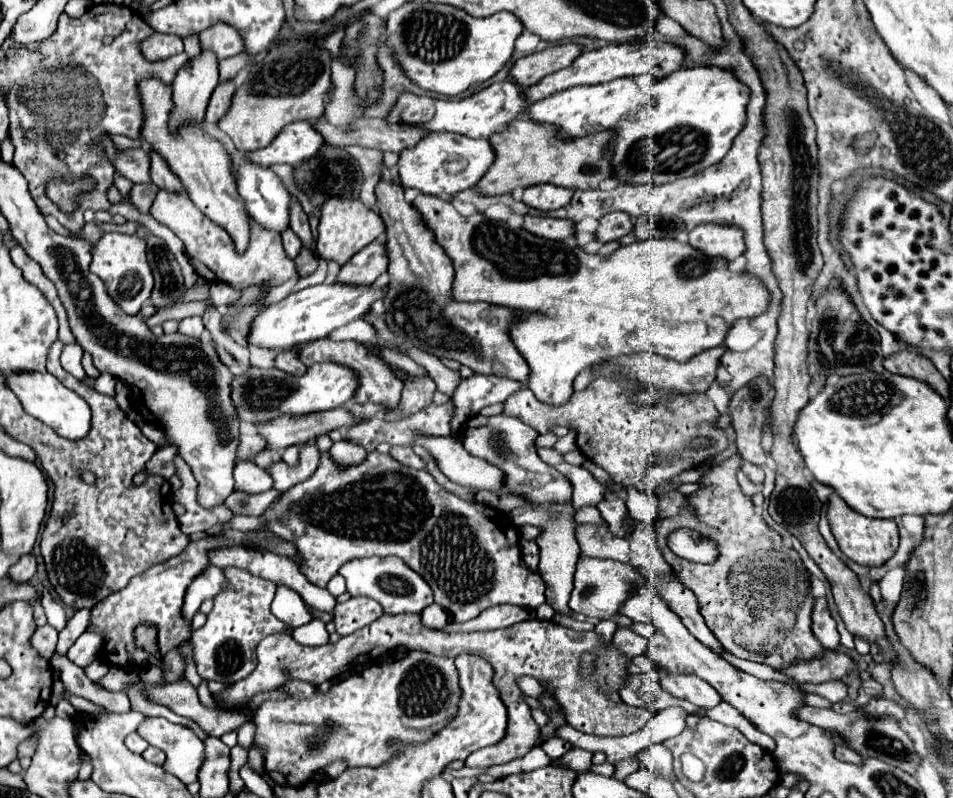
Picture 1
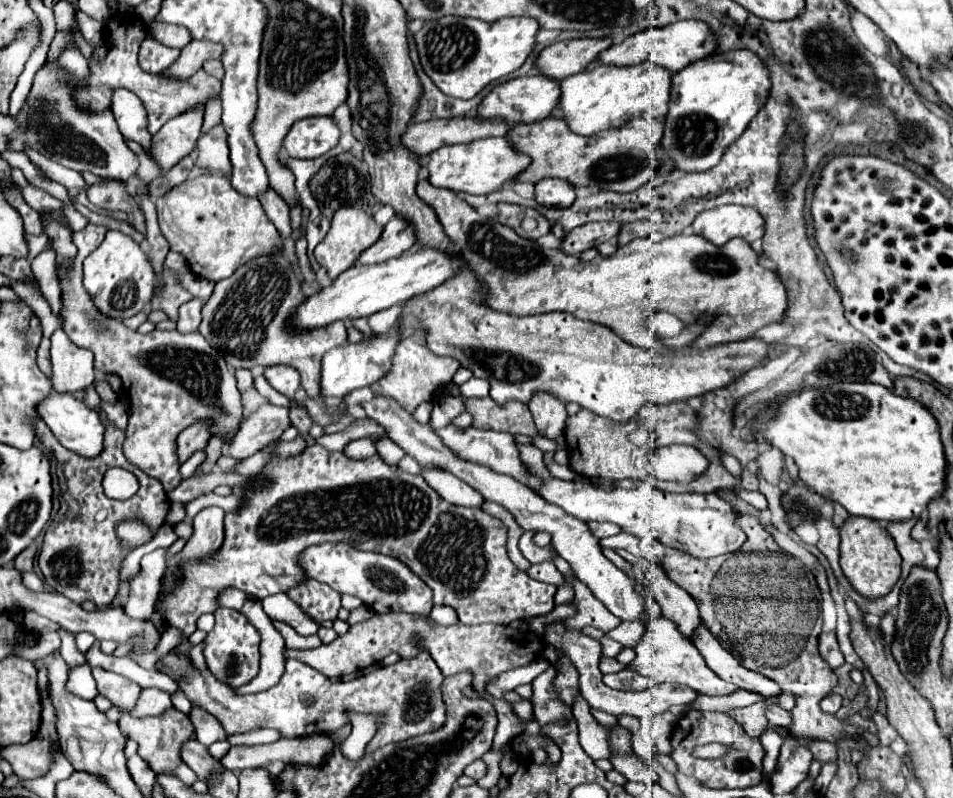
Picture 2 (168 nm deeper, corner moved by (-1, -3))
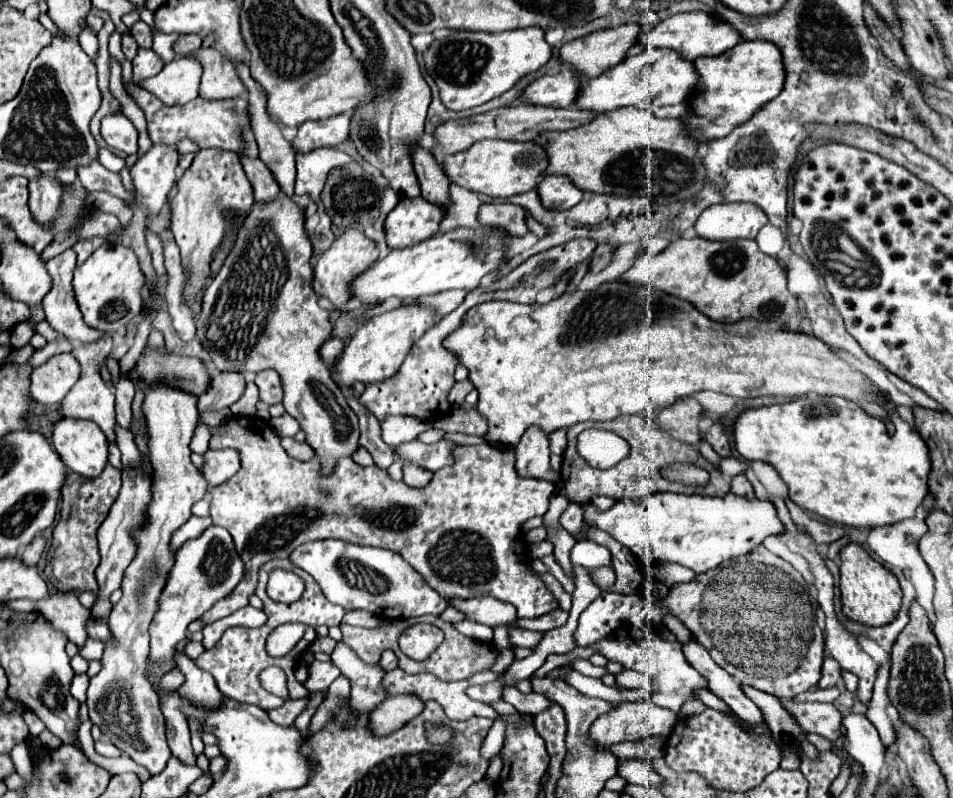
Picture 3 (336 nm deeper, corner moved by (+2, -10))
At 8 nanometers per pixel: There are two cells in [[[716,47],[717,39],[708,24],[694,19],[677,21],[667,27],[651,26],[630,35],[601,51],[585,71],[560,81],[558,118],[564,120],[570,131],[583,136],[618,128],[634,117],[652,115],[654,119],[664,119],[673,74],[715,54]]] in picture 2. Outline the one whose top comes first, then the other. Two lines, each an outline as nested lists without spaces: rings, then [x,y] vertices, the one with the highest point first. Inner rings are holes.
[[[686,19],[677,21],[664,27],[649,27],[626,37],[622,42],[615,42],[605,51],[598,54],[598,58],[593,60],[586,67],[585,71],[590,71],[596,66],[613,65],[615,67],[632,67],[640,63],[652,62],[659,65],[670,72],[670,74],[678,73],[681,69],[688,67],[690,63],[704,59],[710,54],[715,54],[717,47],[717,39],[708,28],[708,24],[699,20]]]
[[[652,62],[632,67],[602,65],[576,73],[560,81],[558,118],[564,120],[570,131],[583,136],[618,128],[634,117],[652,115],[654,119],[664,119],[669,107],[672,77],[673,74]]]

